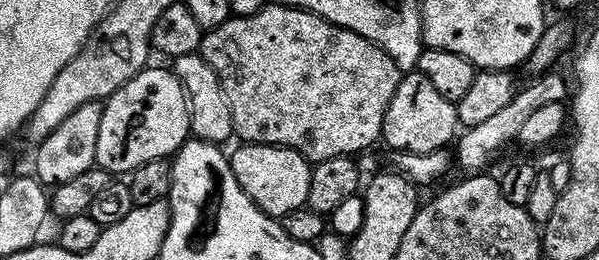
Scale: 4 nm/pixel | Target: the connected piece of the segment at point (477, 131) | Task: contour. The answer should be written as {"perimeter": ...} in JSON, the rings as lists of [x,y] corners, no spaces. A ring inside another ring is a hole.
{"perimeter":[[[552,69],[534,76],[535,79],[528,87],[520,86],[516,90],[514,97],[509,101],[509,105],[503,106],[501,110],[493,117],[489,117],[486,121],[481,121],[481,125],[473,125],[466,128],[458,136],[457,142],[454,144],[454,158],[457,163],[464,167],[464,172],[479,173],[484,170],[483,167],[491,159],[494,151],[499,151],[507,142],[518,140],[521,133],[521,124],[529,118],[536,109],[541,109],[544,105],[553,105],[554,103],[563,103],[569,95],[569,79],[559,72],[559,69]]]}

